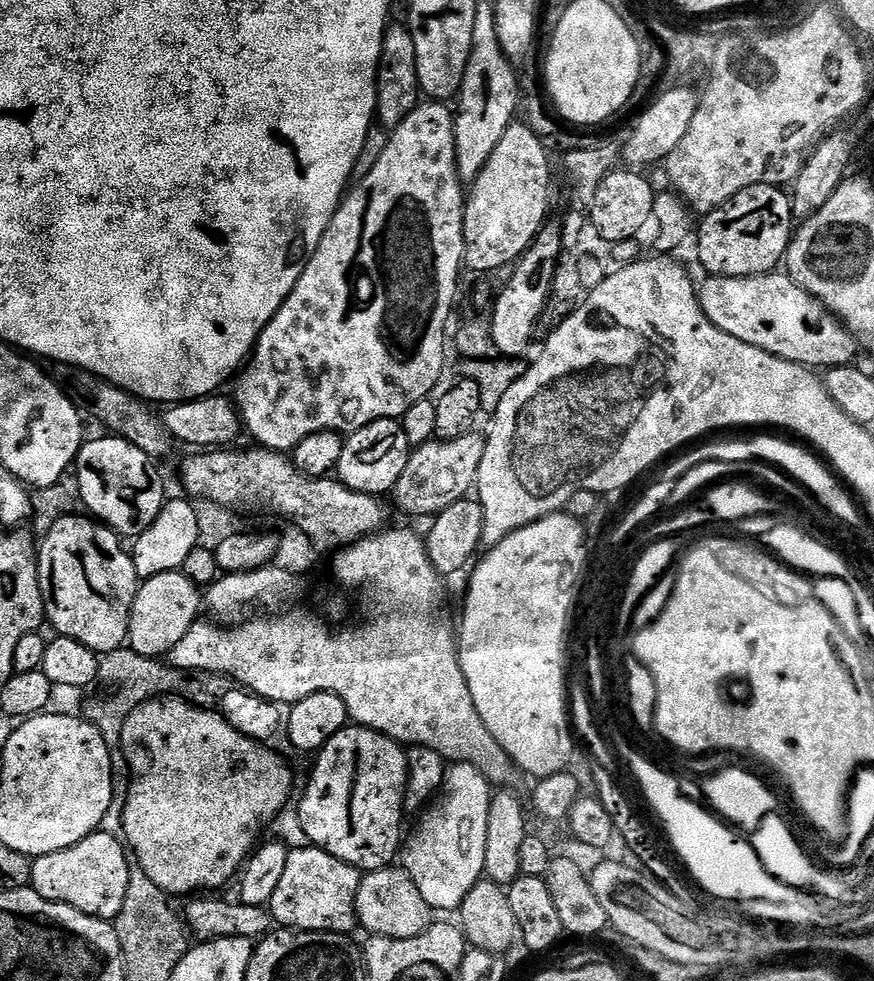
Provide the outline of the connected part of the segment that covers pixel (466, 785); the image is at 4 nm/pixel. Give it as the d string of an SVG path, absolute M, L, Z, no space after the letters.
M453 763L445 775L438 799L419 817L416 833L409 840L407 837L402 848L402 867L429 909L457 911L466 895L484 876L486 826L493 792L493 785L474 766Z

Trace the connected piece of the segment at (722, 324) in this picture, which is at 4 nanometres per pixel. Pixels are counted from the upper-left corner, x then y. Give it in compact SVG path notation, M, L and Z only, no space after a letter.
M786 274L708 276L705 281L698 288L700 309L718 330L813 370L842 368L855 361L857 337Z

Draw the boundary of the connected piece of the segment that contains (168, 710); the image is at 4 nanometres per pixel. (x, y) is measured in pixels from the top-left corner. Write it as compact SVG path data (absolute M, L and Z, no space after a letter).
M173 689L170 694L150 694L149 697L140 699L126 709L127 713L126 716L122 716L118 736L120 736L120 752L124 755L129 770L132 771L132 785L129 786L128 797L124 800L124 832L122 831L122 836L135 863L139 864L140 869L146 874L146 878L150 878L150 882L154 882L154 886L158 886L172 898L184 896L187 892L204 894L209 891L207 888L222 887L232 875L233 879L243 869L248 857L252 855L261 839L261 837L259 838L260 831L263 828L267 829L276 815L293 799L292 772L288 769L287 762L278 753L271 752L267 743L252 740L236 730L219 707L209 708L203 702L194 701L176 689Z

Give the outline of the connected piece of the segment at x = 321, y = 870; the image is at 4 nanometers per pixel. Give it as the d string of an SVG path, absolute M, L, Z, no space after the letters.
M309 846L302 849L294 849L289 851L288 857L286 858L286 870L282 870L282 878L278 878L278 886L274 889L274 894L270 901L270 913L273 921L280 928L291 928L298 932L339 932L341 934L351 933L351 928L357 927L358 921L356 918L356 895L358 894L358 886L362 879L362 873L360 869L350 866L346 862L342 862L338 858L334 858L326 850L317 848L315 846Z

